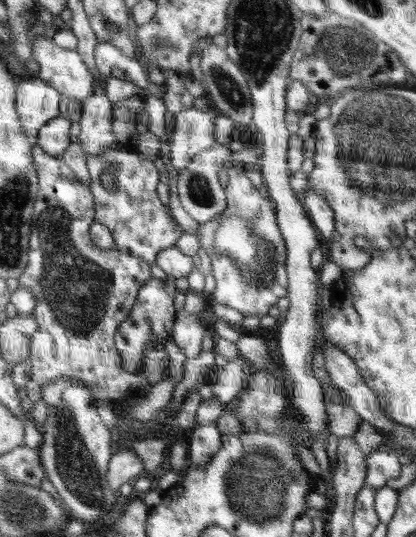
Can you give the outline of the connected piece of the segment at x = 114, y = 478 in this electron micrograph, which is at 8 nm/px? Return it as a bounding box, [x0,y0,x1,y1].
[106,449,142,493]

